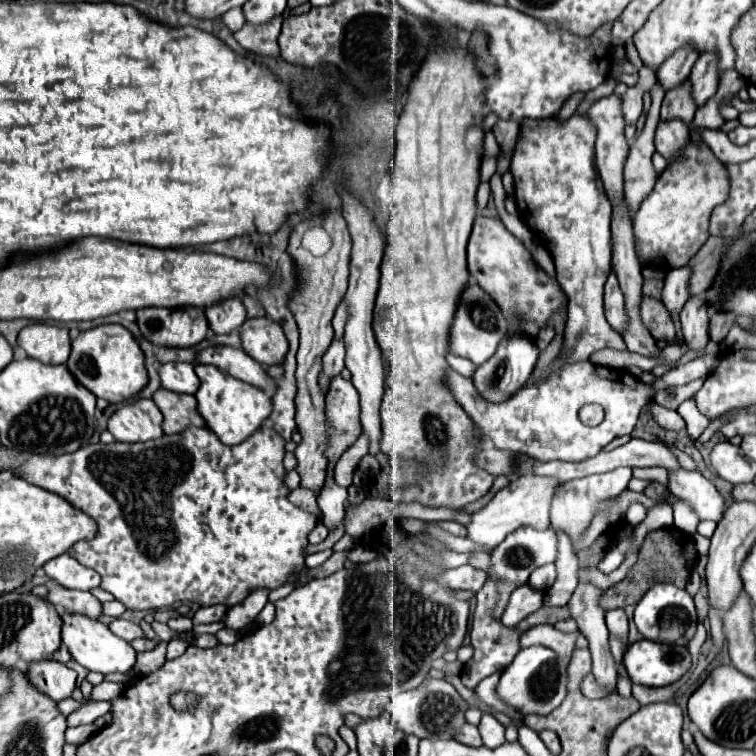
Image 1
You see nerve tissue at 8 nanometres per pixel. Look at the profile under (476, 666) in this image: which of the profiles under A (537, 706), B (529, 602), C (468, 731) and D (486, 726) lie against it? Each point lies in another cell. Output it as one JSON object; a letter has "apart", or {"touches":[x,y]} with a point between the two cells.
{"A":{"touches":[512,659]},"B":{"touches":[507,625]},"C":"apart","D":"apart"}

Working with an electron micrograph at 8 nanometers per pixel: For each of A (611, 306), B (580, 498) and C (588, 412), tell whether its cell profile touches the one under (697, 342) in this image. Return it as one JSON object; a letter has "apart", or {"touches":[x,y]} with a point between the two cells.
{"A":"apart","B":"apart","C":"apart"}

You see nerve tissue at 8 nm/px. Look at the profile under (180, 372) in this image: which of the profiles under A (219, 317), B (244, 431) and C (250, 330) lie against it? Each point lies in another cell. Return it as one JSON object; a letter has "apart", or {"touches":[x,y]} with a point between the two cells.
{"A":"apart","B":{"touches":[198,378]},"C":"apart"}

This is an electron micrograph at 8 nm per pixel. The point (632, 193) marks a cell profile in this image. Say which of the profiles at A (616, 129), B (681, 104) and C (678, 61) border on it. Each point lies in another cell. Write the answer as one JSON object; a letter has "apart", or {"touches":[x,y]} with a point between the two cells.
{"A":{"touches":[623,170]},"B":{"touches":[661,104]},"C":{"touches":[661,84]}}

